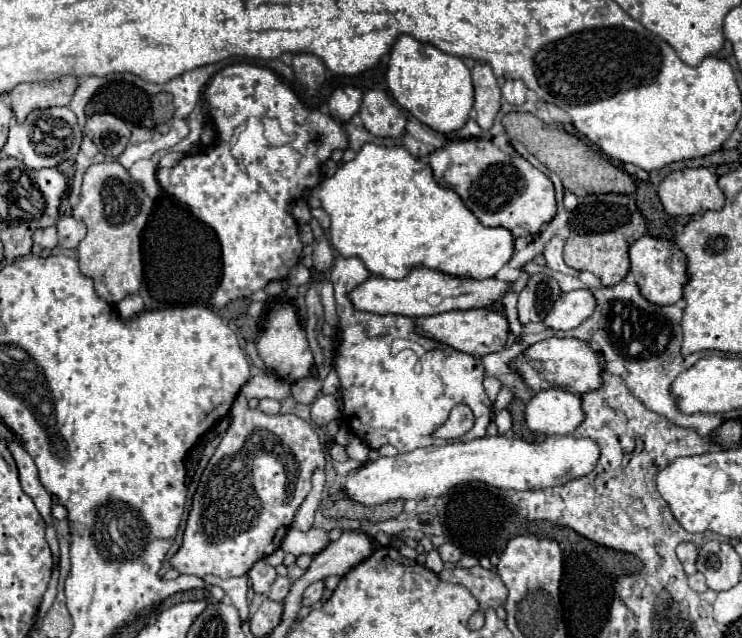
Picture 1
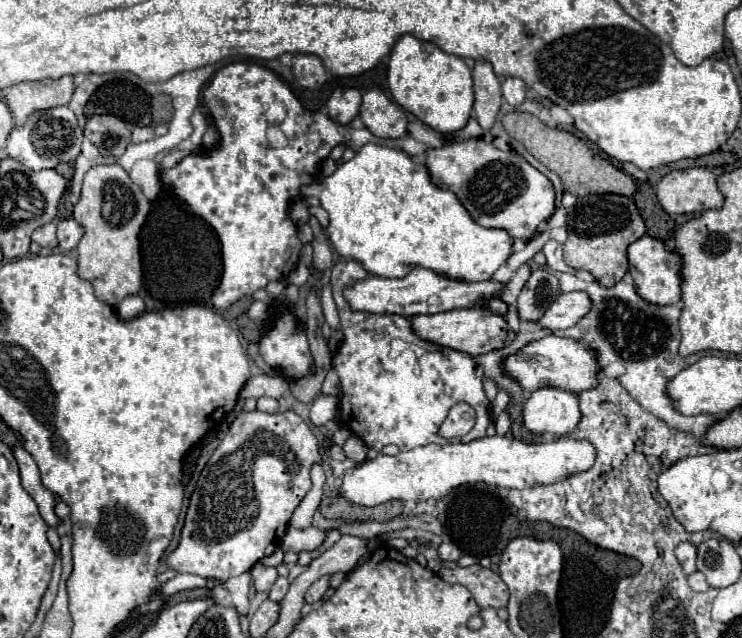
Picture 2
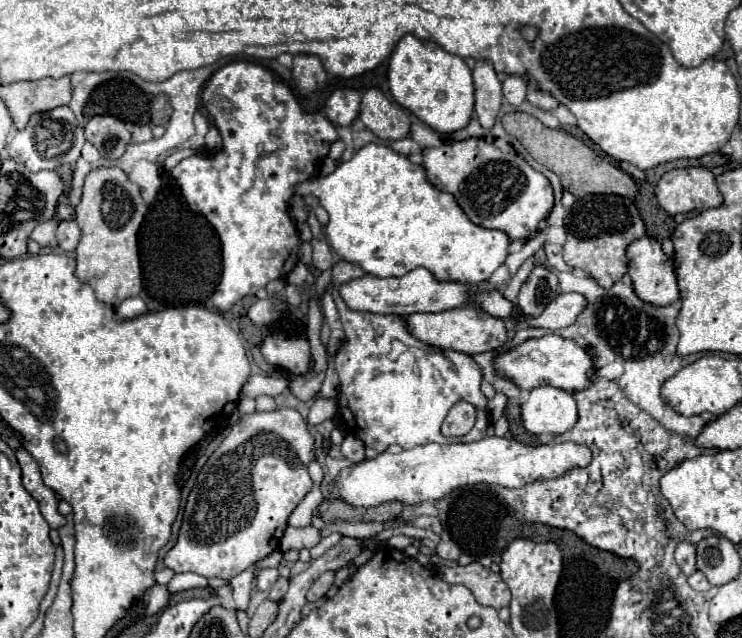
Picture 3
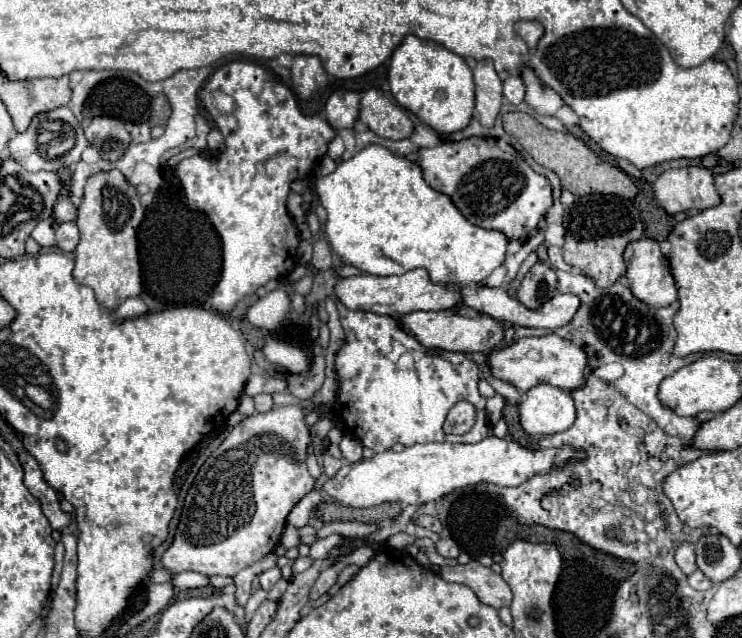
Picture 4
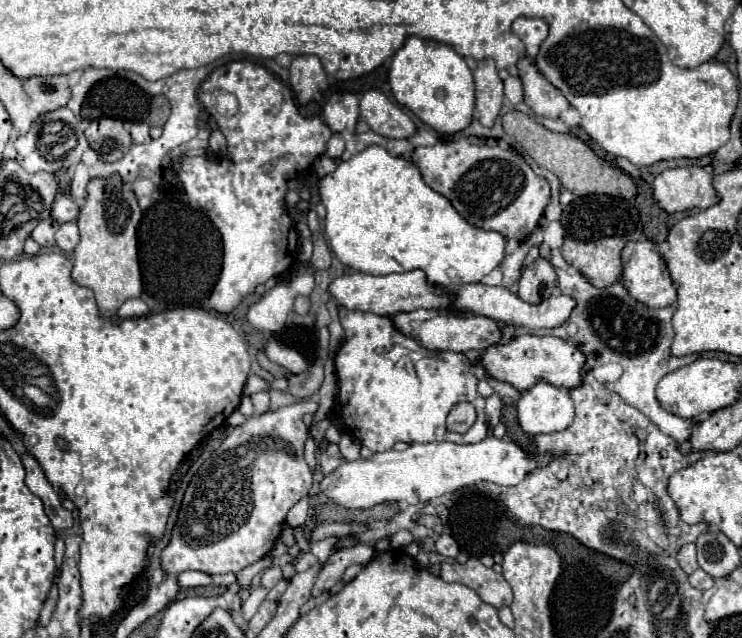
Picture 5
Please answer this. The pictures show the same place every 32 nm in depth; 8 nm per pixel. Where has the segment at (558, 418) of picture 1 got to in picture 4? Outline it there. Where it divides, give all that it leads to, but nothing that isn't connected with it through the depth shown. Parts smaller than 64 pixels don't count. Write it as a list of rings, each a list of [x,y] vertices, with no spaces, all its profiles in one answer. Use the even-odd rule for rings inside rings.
[[[538,384],[518,404],[520,424],[532,436],[564,432],[574,424],[576,410],[568,390]]]

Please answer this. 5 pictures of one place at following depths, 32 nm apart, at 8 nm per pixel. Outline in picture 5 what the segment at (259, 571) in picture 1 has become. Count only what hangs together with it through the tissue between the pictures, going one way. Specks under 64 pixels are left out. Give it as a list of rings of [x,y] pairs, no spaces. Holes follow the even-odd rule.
[[[270,566],[270,568],[264,572],[264,576],[262,576],[262,584],[264,584],[266,588],[272,588],[272,586],[278,584],[280,578],[282,578],[282,568],[280,568],[280,566]]]

